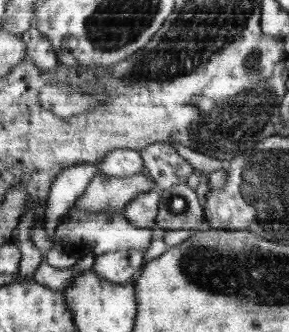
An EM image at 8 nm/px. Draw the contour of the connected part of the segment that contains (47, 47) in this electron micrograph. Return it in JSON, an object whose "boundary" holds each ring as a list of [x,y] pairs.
{"boundary":[[[36,26],[24,34],[24,40],[28,44],[30,62],[42,70],[58,70],[62,68],[62,60],[58,58],[58,52],[54,48],[54,42]]]}

